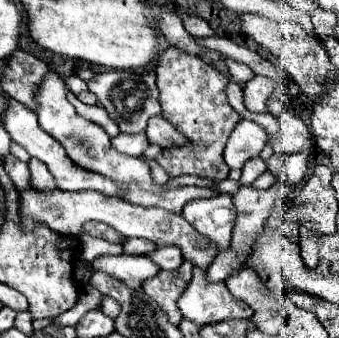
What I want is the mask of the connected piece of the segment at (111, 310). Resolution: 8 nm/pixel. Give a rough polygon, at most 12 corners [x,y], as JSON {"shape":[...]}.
{"shape":[[105,297],[101,311],[115,319],[121,313],[121,305],[113,297]]}

